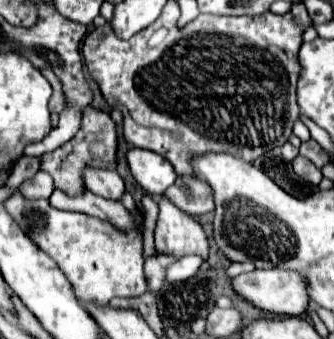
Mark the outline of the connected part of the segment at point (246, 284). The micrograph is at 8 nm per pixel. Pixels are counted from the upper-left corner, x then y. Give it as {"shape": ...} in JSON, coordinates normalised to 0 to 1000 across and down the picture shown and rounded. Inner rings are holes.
{"shape":[[[760,796],[743,808],[719,808],[695,820],[695,850],[760,909],[826,932],[904,932],[910,914],[928,903],[928,873],[916,861],[910,820],[892,802],[868,796]]]}

